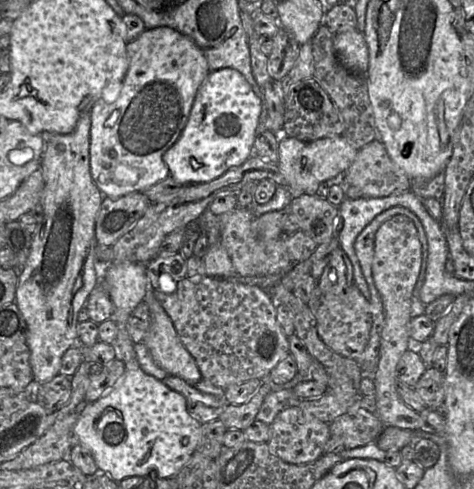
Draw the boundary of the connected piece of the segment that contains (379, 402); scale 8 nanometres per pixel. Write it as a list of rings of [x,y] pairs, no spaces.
[[[395,215],[385,221],[375,236],[372,274],[375,286],[382,298],[384,326],[380,341],[380,360],[373,373],[376,394],[376,412],[385,427],[399,427],[420,431],[420,415],[400,398],[396,388],[397,366],[406,350],[415,345],[410,339],[409,325],[412,296],[422,263],[422,246],[414,222],[405,215]]]

